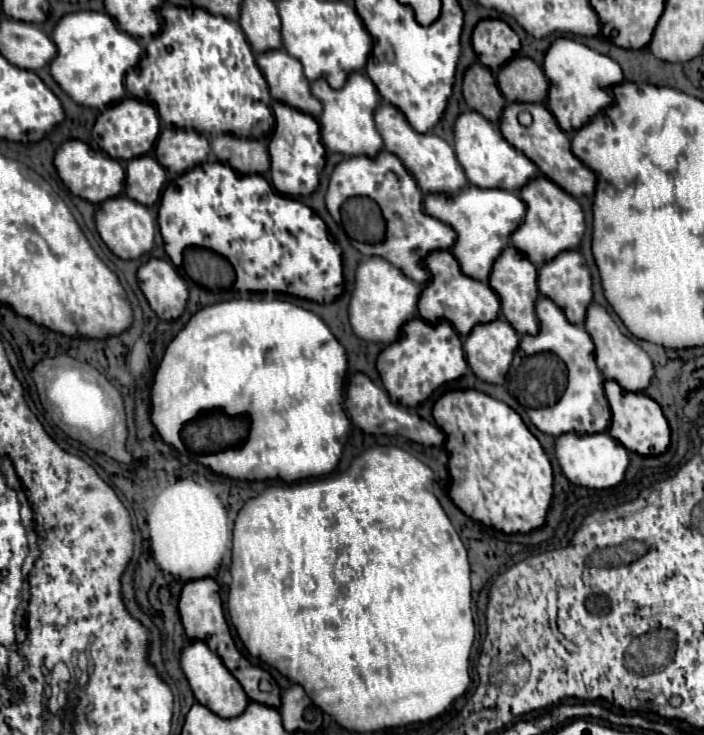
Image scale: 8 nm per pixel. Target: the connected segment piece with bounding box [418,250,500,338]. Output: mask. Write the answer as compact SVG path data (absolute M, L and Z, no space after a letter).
M448 250L430 252L430 256L426 256L422 260L422 266L430 274L430 280L418 298L418 314L424 320L428 320L428 322L446 320L454 326L454 330L462 338L466 338L476 324L486 324L490 320L496 320L496 316L500 312L500 300L498 300L496 292L486 282L474 280L474 278L462 274L456 258Z

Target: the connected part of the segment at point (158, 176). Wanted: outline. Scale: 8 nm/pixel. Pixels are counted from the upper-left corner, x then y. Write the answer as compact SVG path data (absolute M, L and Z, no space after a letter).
M144 154L126 162L124 192L132 200L144 206L156 206L166 184L166 170L154 160L154 156Z

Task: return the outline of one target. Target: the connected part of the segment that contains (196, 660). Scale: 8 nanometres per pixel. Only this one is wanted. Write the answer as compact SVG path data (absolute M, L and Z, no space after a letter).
M190 640L182 646L180 668L182 668L190 688L194 692L194 698L200 704L204 704L206 708L210 708L214 714L218 714L220 718L234 718L234 716L240 716L244 712L244 708L248 704L248 696L246 696L244 688L238 684L238 680L234 680L234 676L222 664L218 654L212 652L202 640Z

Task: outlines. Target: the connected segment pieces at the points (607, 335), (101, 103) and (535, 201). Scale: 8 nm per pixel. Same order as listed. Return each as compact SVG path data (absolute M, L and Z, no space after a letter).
M590 304L590 308L586 308L586 320L584 320L584 328L590 334L590 338L594 340L596 348L596 364L598 370L602 372L602 376L606 380L616 380L624 390L630 392L642 392L648 388L652 376L654 376L654 366L652 360L648 358L648 354L630 338L626 338L616 322L612 320L612 316L598 304Z
M72 12L58 20L52 32L54 44L58 44L58 56L50 62L50 74L58 86L80 106L102 110L114 100L124 96L124 76L128 68L136 66L142 58L140 44L126 32L122 32L106 12Z
M538 174L534 180L520 188L520 196L526 202L526 218L524 222L512 232L512 244L536 266L540 268L546 260L558 256L566 248L578 248L582 234L584 234L584 214L580 204L554 182L546 180Z

